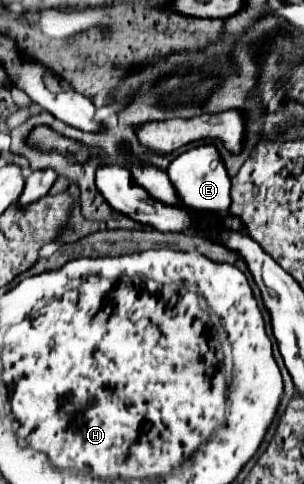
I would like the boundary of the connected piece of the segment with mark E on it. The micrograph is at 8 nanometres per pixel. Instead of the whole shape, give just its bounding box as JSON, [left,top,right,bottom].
[170,145,230,213]

